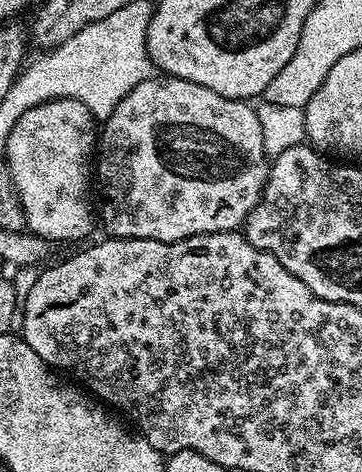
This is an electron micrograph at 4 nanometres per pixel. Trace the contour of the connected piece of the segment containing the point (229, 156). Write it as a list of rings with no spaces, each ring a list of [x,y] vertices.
[[[152,75],[146,81],[137,83],[137,87],[133,87],[133,91],[129,91],[129,95],[125,95],[125,99],[121,99],[121,103],[117,103],[117,107],[102,122],[101,136],[97,141],[97,189],[103,192],[101,225],[108,229],[111,237],[158,241],[184,241],[202,233],[230,233],[238,230],[246,222],[253,207],[257,207],[267,182],[268,168],[269,158],[265,151],[258,115],[248,102],[225,99],[225,95],[209,91],[209,87],[189,83],[180,77]]]

